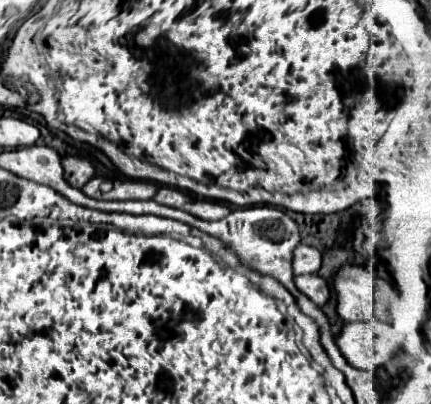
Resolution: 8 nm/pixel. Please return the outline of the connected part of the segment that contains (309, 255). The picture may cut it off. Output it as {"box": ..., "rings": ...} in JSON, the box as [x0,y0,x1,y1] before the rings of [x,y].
{"box":[293,244,321,274],"rings":[[[299,244],[293,250],[293,274],[313,274],[321,266],[321,254],[315,252],[315,248]]]}

